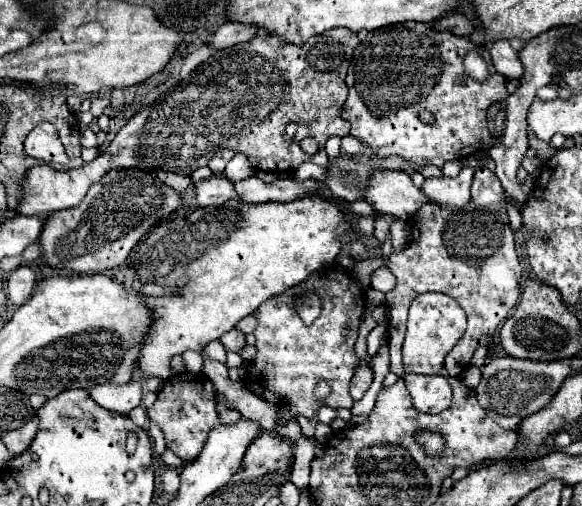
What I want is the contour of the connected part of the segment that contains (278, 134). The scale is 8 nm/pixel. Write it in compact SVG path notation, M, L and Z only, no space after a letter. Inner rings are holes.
M333 28L323 36L311 38L305 46L295 46L291 42L283 42L279 36L257 36L249 42L241 42L239 46L231 46L227 50L215 52L207 62L195 68L195 72L183 78L173 90L163 92L153 104L145 106L137 112L113 138L113 142L99 152L99 156L91 162L85 162L81 168L73 170L55 170L49 166L33 166L19 182L21 198L17 206L17 214L23 216L47 216L49 212L73 208L81 204L91 184L99 182L111 168L141 168L145 172L169 170L175 174L189 176L193 170L207 166L215 150L231 148L233 152L245 154L255 170L267 172L293 172L303 162L313 162L319 166L327 166L329 158L325 154L325 142L329 136L347 136L349 122L341 118L341 106L347 98L345 74L353 58L353 50L357 48L359 38L355 32L347 28ZM289 122L297 122L299 130L293 140L285 140L285 126ZM313 136L319 142L317 154L305 154L301 150L301 140Z

